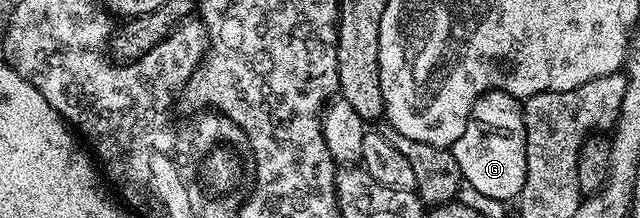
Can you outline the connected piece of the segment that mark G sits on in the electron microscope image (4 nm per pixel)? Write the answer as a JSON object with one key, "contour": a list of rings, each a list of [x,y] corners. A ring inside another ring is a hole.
{"contour":[[[482,92],[467,118],[463,134],[459,134],[451,151],[455,162],[459,162],[461,179],[468,187],[479,190],[479,194],[487,194],[487,198],[506,202],[512,201],[512,196],[513,199],[520,197],[525,181],[525,114],[522,101],[506,92]]]}

